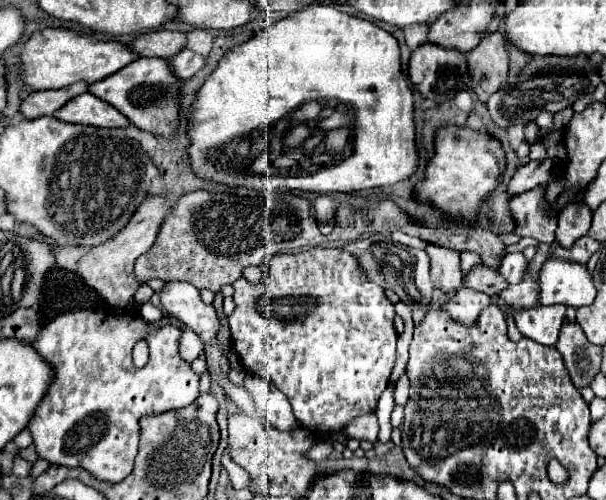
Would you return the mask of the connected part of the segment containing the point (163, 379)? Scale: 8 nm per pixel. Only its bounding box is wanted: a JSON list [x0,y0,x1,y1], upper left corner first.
[28,310,198,482]

